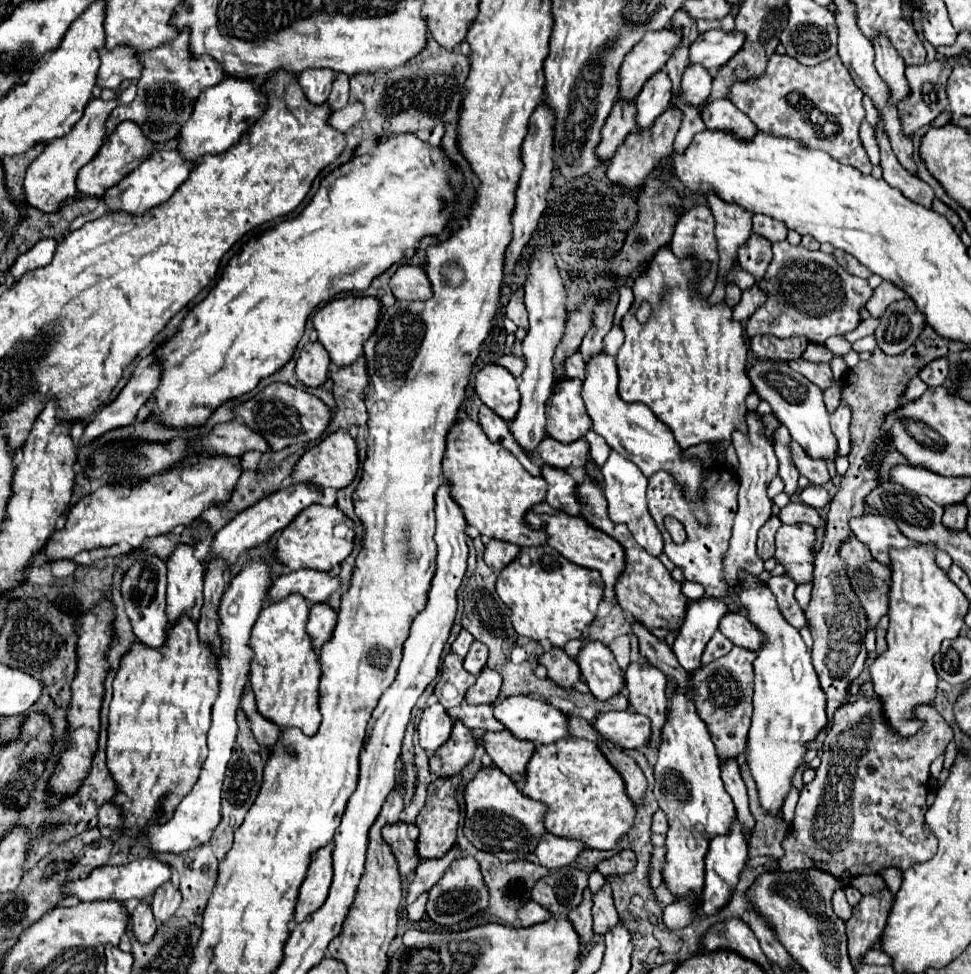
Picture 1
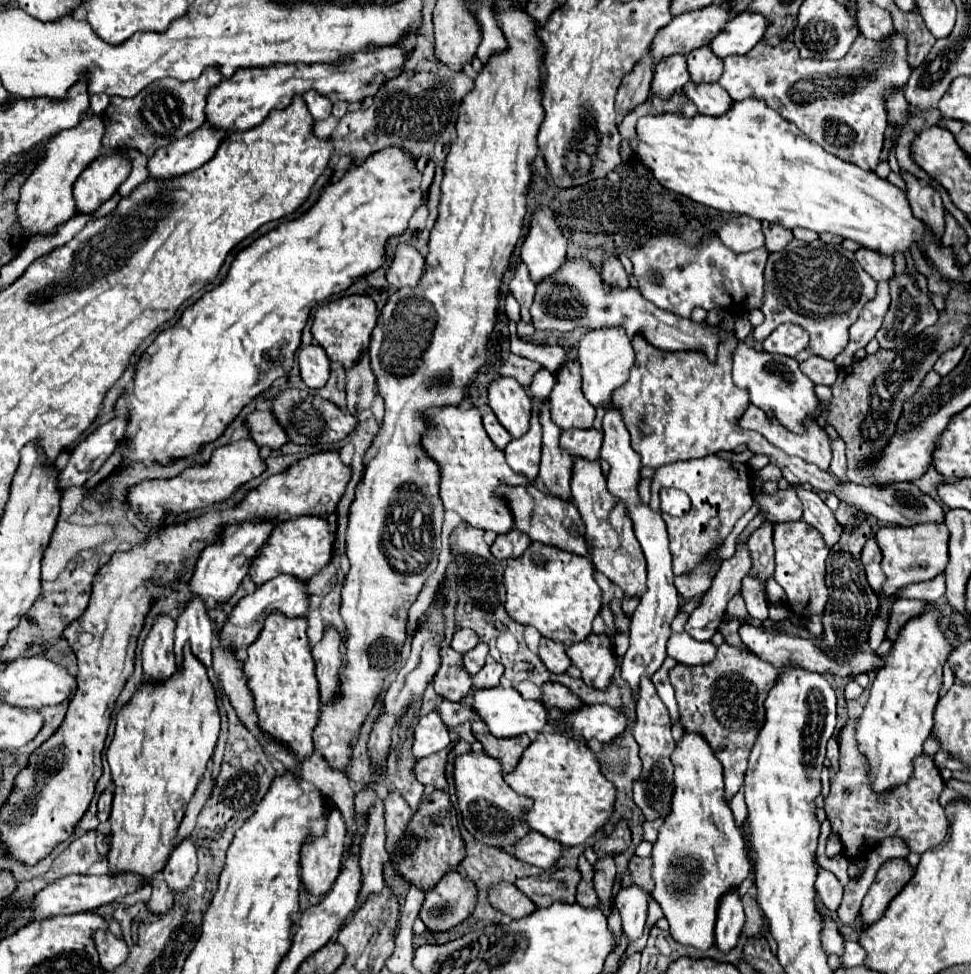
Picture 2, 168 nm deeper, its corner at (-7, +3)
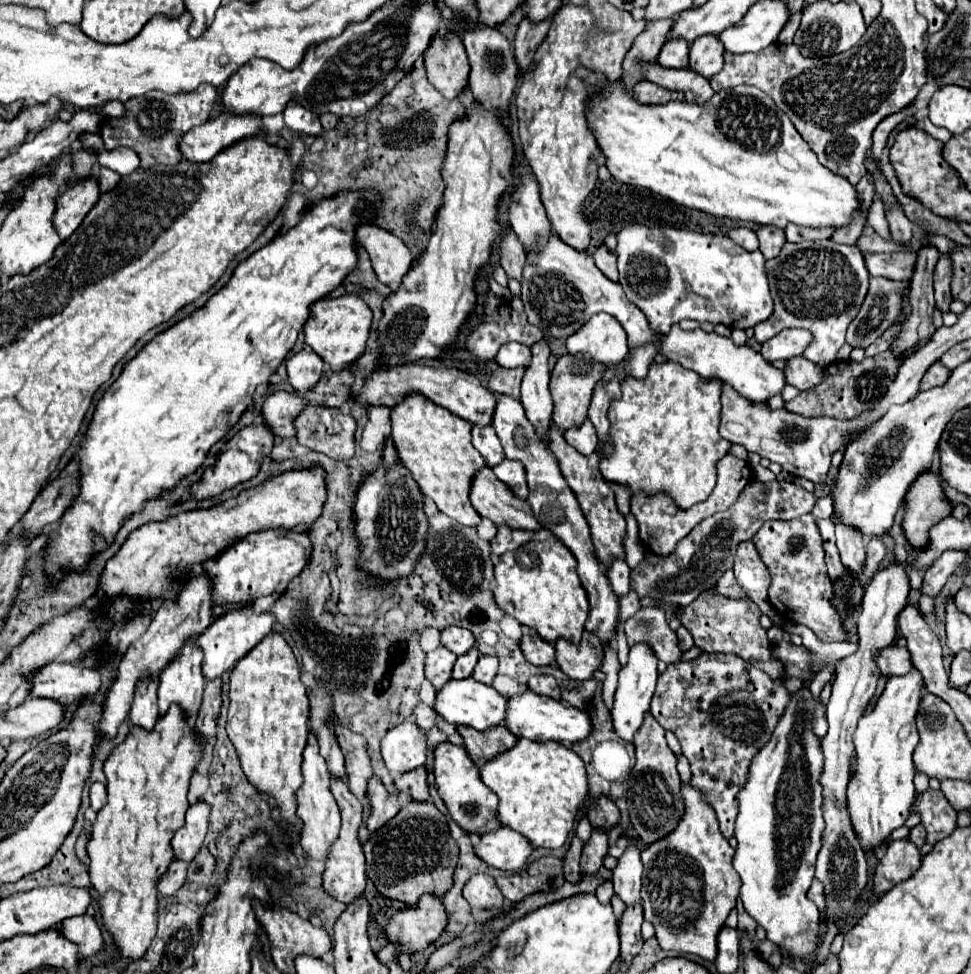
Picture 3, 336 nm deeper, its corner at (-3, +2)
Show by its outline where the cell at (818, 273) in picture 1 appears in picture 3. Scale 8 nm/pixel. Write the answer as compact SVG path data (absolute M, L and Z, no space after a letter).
M829 239L785 243L779 257L769 259L765 267L775 301L775 313L761 325L755 325L755 339L765 343L787 327L809 329L813 333L813 341L803 355L823 367L835 361L839 347L845 343L847 325L859 311L869 289L869 271L865 267L863 253L855 245L839 245Z

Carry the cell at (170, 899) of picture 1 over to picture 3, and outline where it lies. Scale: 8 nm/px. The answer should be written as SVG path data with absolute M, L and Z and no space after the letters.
M199 799L195 805L187 809L185 825L175 833L171 841L177 859L183 859L185 863L189 863L201 849L201 843L209 827L209 809L211 807L203 799Z

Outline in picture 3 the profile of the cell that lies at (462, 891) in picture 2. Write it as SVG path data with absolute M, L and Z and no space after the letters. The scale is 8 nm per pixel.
M421 897L415 907L405 907L397 911L387 927L385 935L389 943L399 945L399 953L415 955L437 941L447 923L447 913L439 897Z

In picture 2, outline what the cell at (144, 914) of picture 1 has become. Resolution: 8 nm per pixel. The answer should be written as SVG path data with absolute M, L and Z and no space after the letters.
M159 882L153 886L153 894L151 894L151 900L147 902L147 910L151 914L165 914L167 910L171 910L173 906L173 892L167 888L165 882Z

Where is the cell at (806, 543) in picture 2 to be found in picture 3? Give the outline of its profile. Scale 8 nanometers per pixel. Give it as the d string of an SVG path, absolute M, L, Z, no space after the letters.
M803 515L803 517L791 519L791 521L767 521L767 525L763 525L763 529L759 529L759 533L755 533L755 537L751 541L755 543L761 561L769 569L769 575L771 575L769 603L775 607L775 611L785 621L801 623L801 625L809 627L823 643L849 641L849 637L847 637L847 633L843 629L843 621L841 621L839 613L835 613L835 609L831 605L831 579L829 579L827 567L825 567L823 539L819 537L819 527L815 525L813 515Z

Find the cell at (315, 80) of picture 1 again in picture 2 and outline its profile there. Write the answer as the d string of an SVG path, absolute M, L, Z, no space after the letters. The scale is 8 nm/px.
M309 90L309 92L303 94L303 98L305 98L307 108L309 108L309 112L311 112L311 116L313 116L315 120L325 120L325 118L331 116L333 102L331 102L327 96L317 94L315 90Z

